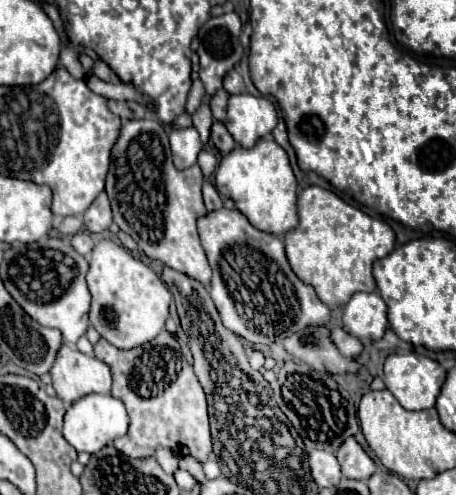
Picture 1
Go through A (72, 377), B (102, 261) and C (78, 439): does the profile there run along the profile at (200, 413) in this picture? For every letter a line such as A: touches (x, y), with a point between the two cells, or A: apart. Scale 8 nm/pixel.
A: touches (109, 370)
B: touches (129, 348)
C: touches (126, 413)

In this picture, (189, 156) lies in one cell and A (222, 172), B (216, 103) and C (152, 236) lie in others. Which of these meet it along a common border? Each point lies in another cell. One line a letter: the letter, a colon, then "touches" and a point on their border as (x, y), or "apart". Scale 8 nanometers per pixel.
A: apart
B: apart
C: touches (172, 157)

